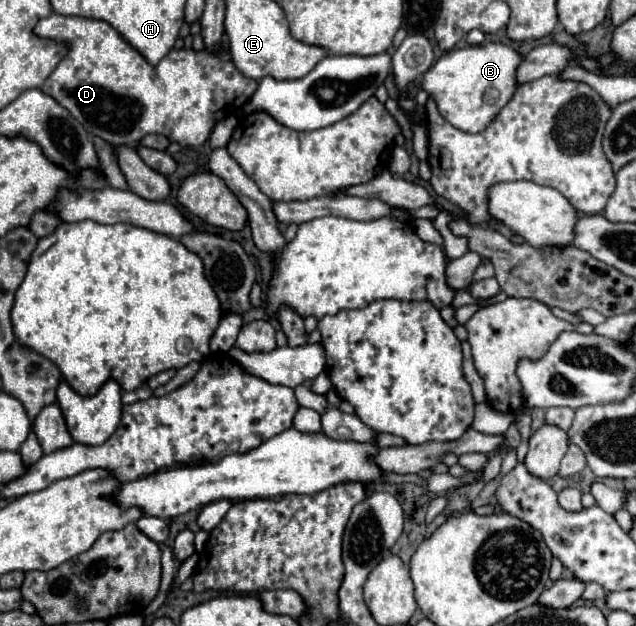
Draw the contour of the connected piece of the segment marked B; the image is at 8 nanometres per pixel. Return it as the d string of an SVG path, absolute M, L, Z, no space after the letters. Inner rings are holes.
M501 42L455 48L445 52L437 64L423 74L421 88L433 94L437 108L447 122L463 132L477 134L483 132L493 122L493 116L497 116L513 98L513 92L517 90L517 72L513 72L513 68L517 68L517 64L521 64L521 54Z

